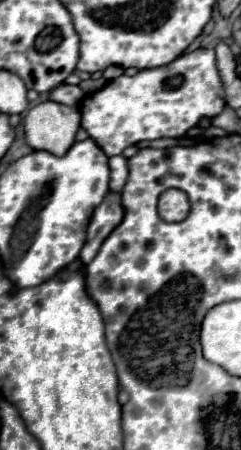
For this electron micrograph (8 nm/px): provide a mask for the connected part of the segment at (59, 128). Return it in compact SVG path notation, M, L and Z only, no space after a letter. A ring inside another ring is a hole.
M52 100L30 108L24 118L26 142L34 150L46 150L56 156L64 156L64 152L76 142L78 128L80 110Z

